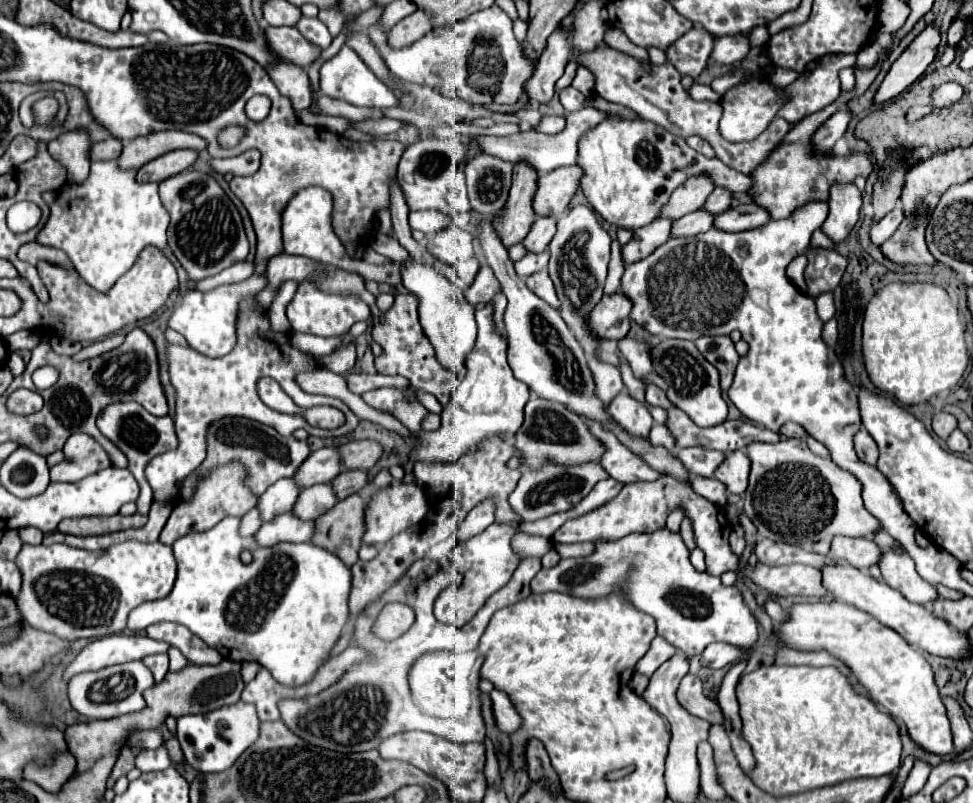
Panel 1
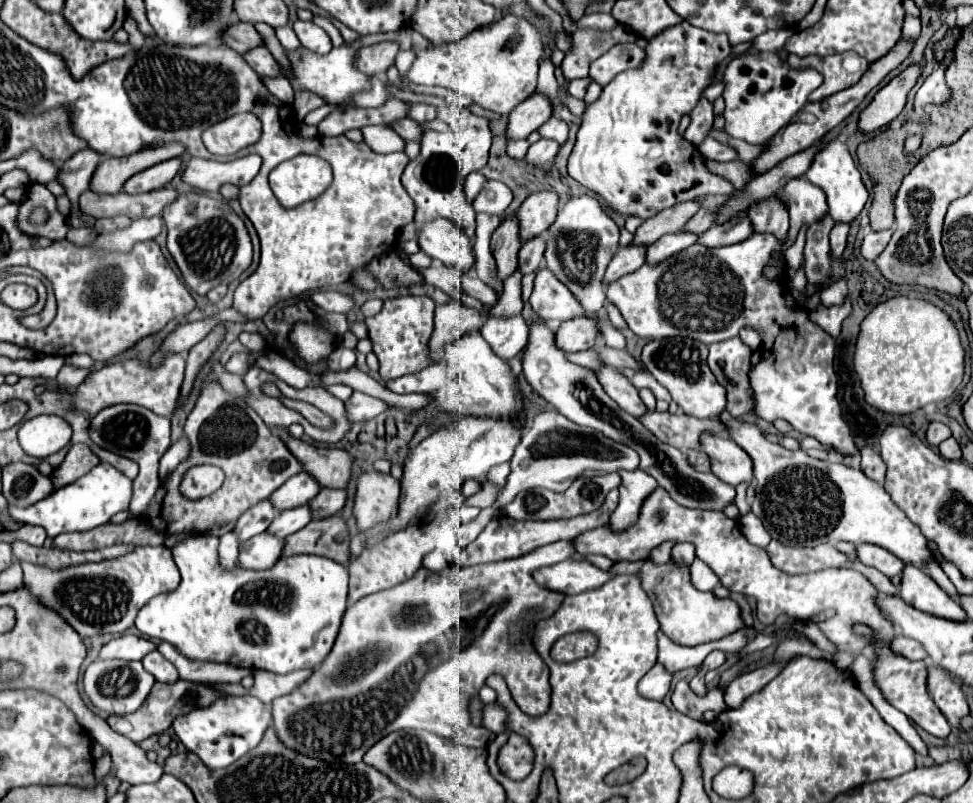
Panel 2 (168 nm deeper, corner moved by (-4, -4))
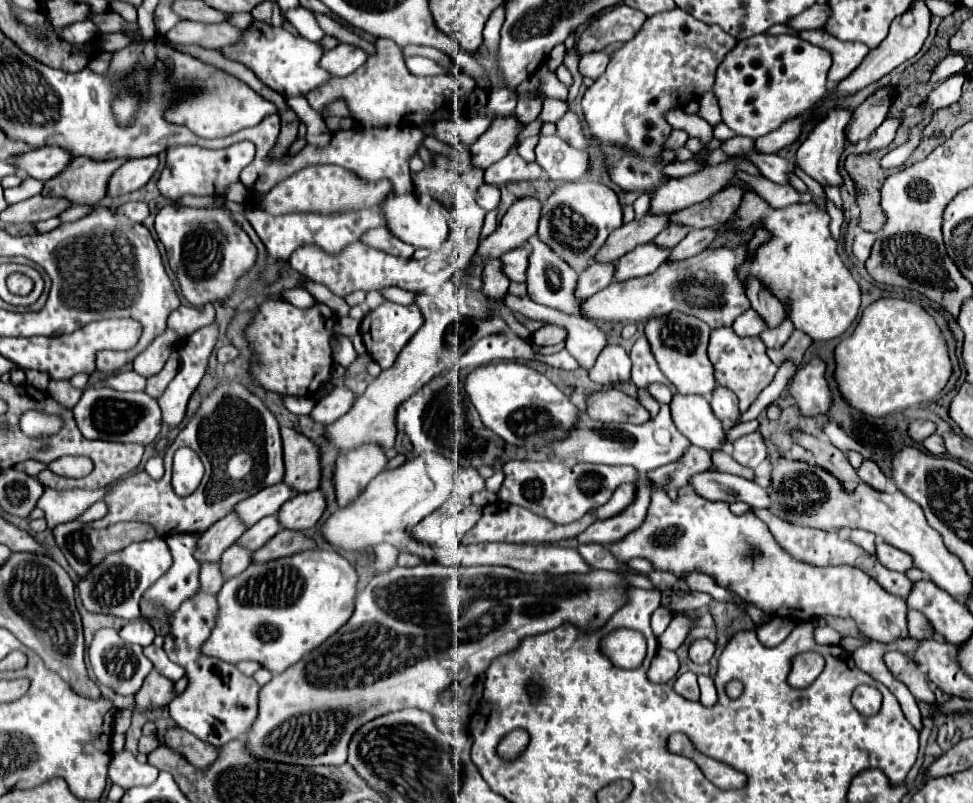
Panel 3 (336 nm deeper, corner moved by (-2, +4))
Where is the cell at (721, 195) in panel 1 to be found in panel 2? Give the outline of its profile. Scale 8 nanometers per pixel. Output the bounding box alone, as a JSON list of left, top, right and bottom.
[685,208,715,234]

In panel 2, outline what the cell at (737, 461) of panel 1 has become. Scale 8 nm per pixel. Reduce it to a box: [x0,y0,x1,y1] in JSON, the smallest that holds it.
[703,436,753,486]

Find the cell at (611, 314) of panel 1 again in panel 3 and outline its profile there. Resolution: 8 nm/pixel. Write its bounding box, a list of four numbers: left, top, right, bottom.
[529,324,567,348]

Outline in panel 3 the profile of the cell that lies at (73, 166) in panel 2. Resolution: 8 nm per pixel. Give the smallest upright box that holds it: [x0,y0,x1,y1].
[11,146,71,182]

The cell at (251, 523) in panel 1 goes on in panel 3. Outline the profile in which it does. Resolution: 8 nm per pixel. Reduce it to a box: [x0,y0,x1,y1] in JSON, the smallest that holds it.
[165,562,261,746]

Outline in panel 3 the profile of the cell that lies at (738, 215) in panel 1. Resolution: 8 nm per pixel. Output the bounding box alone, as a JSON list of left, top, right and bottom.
[667,228,717,262]

